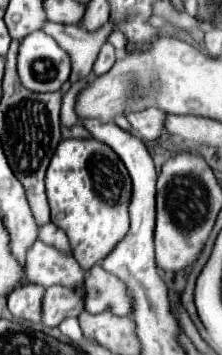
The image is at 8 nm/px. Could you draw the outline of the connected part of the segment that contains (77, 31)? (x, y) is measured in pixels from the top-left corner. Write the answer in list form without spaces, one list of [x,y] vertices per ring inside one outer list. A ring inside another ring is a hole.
[[[106,21],[106,25],[102,25],[102,29],[96,29],[94,33],[86,33],[82,27],[60,23],[46,23],[44,27],[44,33],[52,35],[58,41],[58,45],[62,45],[66,53],[70,53],[70,83],[76,83],[92,73],[92,65],[100,53],[100,47],[106,43],[112,31],[114,25],[110,25],[110,21]]]

